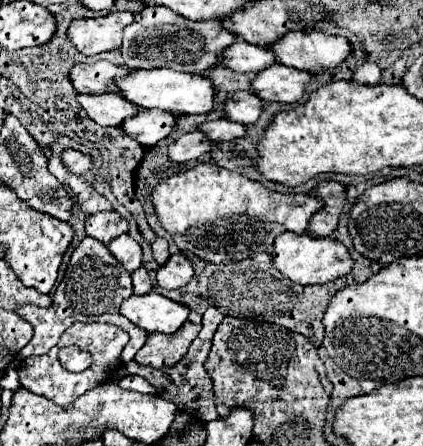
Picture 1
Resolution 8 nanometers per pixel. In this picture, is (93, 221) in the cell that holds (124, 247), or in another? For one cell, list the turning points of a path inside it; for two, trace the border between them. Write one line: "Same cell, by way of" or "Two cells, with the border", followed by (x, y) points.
Two cells, with the border (107, 246), (109, 243), (111, 243), (111, 241), (113, 241), (115, 237), (119, 237), (119, 235), (123, 235), (123, 233), (128, 233)

